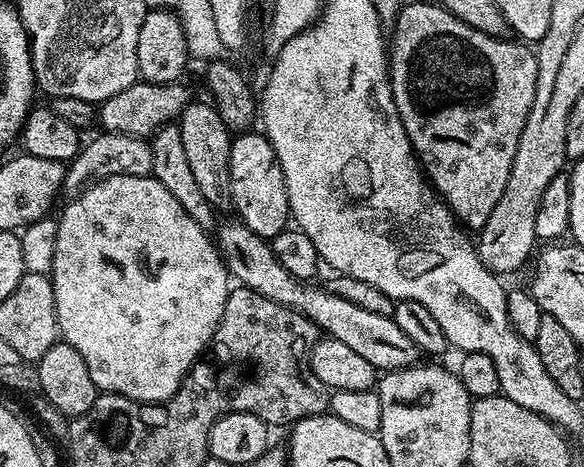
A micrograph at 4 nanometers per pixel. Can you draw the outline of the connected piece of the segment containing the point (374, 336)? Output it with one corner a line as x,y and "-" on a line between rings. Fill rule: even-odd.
237,218
221,224
222,221
216,228
218,253
226,263
226,271
239,285
256,290
256,294
264,294
264,298
272,298
293,312
304,314
329,339
344,342
344,346
360,354
360,358
372,362
379,373
412,368
419,363
420,353
416,342
412,342
412,338
408,338
408,334
396,326
393,316
372,314
372,310
363,310
361,306
356,306
356,302
340,298
329,287
317,288
317,283
298,280
276,258
267,237
258,236

